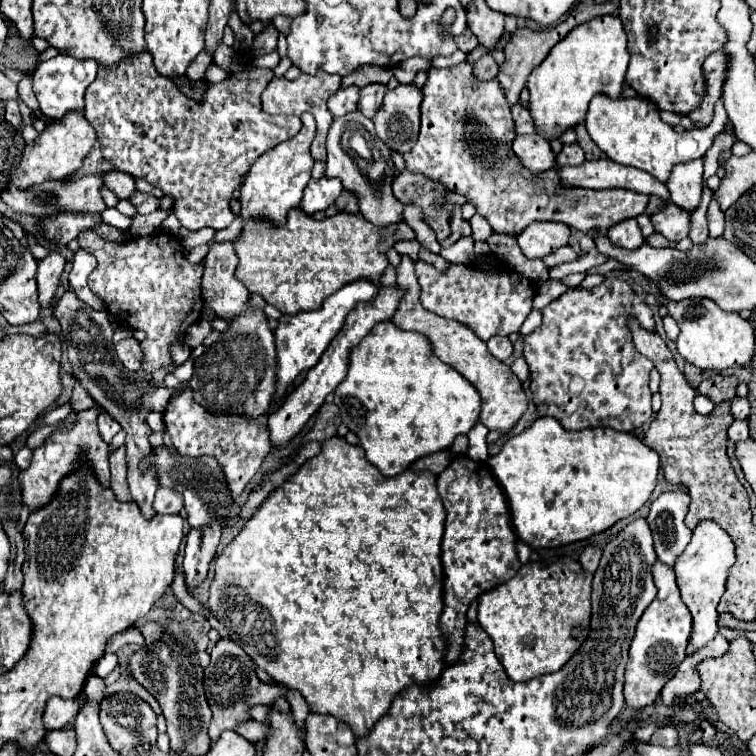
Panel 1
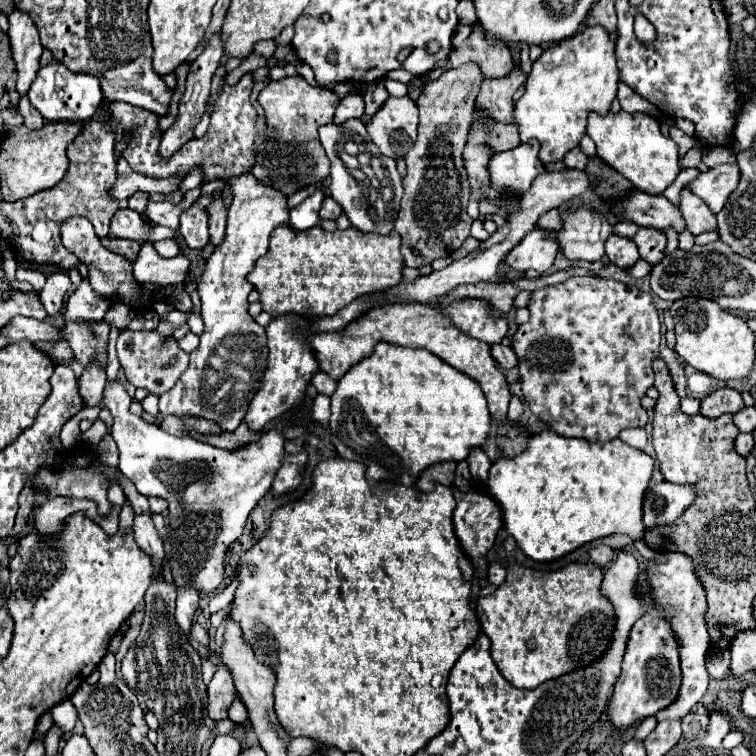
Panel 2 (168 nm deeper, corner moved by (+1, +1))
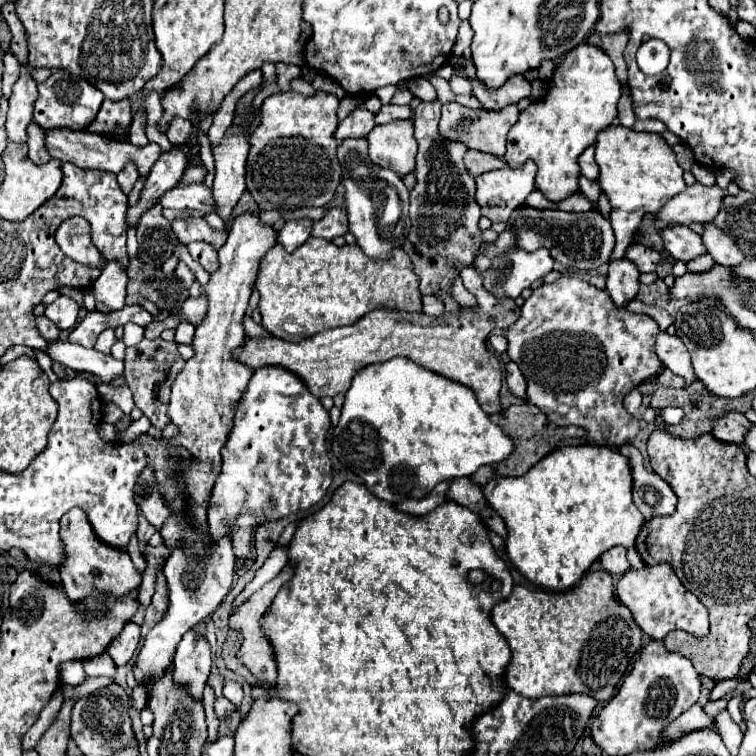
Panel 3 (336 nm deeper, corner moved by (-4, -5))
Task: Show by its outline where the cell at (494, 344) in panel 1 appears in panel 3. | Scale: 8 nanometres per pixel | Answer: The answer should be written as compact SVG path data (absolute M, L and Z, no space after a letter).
M509 362L505 366L505 378L507 378L507 386L509 390L519 396L519 398L525 398L525 378L521 374L521 370L517 368L515 362Z

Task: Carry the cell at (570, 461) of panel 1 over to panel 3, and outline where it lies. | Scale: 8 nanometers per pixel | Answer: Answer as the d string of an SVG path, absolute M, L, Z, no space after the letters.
M563 446L547 454L523 476L503 476L491 480L483 494L487 502L497 510L507 526L507 556L513 566L525 574L531 582L549 590L567 590L575 586L585 570L613 546L635 546L635 540L643 528L643 514L633 504L633 472L623 454L605 446Z

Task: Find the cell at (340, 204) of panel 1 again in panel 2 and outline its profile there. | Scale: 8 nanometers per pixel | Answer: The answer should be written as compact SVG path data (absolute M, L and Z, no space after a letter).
M326 198L322 202L322 208L320 208L320 214L318 216L320 216L320 220L336 220L340 214L342 214L340 204L334 202L332 198Z

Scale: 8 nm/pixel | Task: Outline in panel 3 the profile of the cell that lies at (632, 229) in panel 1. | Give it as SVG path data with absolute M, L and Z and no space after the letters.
M627 258L609 262L607 292L613 298L615 306L623 308L629 300L635 298L637 290L639 290L639 270L635 268L635 262Z

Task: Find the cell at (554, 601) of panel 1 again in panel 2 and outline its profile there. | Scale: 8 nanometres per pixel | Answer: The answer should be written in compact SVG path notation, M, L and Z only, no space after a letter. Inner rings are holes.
M508 562L506 570L508 570L506 582L498 586L494 594L478 598L476 610L484 634L490 638L492 660L496 662L498 670L512 686L532 690L546 680L558 678L562 674L580 668L584 662L594 664L606 654L612 640L616 616L614 616L614 606L600 592L602 578L604 578L602 568L590 562L590 564L570 564L556 572L542 572L542 570L530 570L520 564ZM580 638L584 640L582 646L578 644Z

